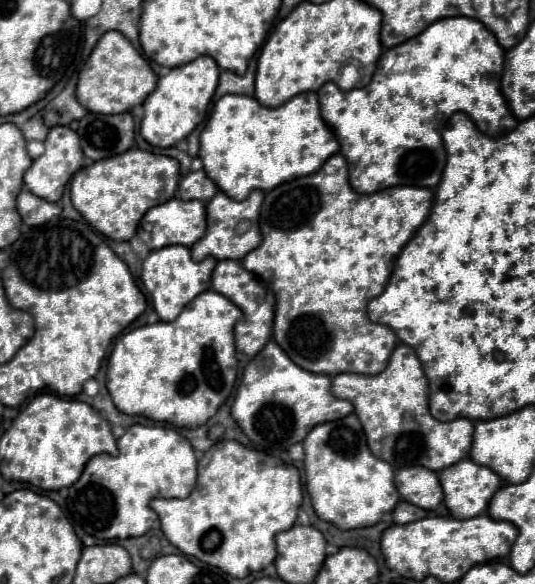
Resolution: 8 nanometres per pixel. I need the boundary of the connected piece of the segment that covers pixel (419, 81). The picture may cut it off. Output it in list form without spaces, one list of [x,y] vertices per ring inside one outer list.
[[[450,17],[450,19],[440,19],[436,23],[432,23],[426,31],[422,31],[418,37],[412,37],[408,41],[404,41],[402,45],[396,45],[392,49],[386,49],[380,55],[378,67],[374,71],[372,81],[364,87],[364,89],[352,89],[352,91],[340,91],[336,87],[336,83],[326,83],[322,85],[322,89],[318,91],[318,99],[320,99],[320,109],[322,109],[322,119],[330,125],[330,129],[334,129],[334,135],[340,141],[340,153],[346,157],[348,161],[348,169],[350,169],[350,185],[354,191],[358,193],[376,193],[394,185],[416,185],[416,187],[428,187],[428,189],[436,189],[436,185],[440,183],[444,165],[446,165],[446,157],[444,157],[444,145],[442,145],[442,127],[444,123],[450,119],[452,113],[466,113],[472,117],[472,121],[478,125],[478,129],[482,129],[482,133],[490,135],[490,137],[502,137],[502,133],[506,133],[506,125],[508,129],[514,129],[518,125],[518,119],[510,113],[510,109],[506,107],[506,101],[502,97],[500,91],[500,75],[502,75],[502,67],[504,67],[504,49],[498,45],[496,37],[476,19],[468,19],[468,17]]]

